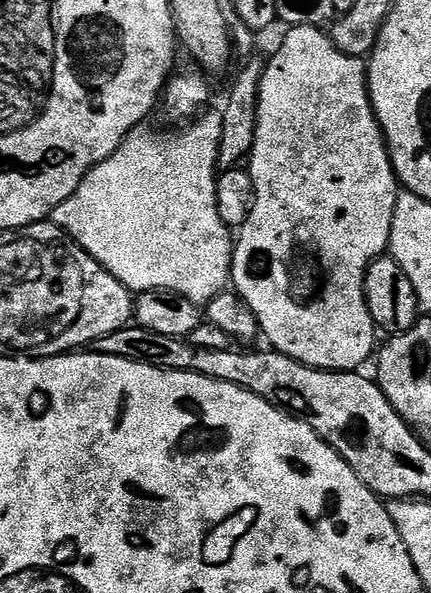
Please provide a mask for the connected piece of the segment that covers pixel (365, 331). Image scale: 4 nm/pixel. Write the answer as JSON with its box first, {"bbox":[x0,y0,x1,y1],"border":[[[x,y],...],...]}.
{"bbox":[230,26,398,372],"border":[[[294,26],[287,33],[288,35],[281,40],[276,55],[270,60],[267,59],[264,75],[260,81],[256,139],[252,145],[250,161],[246,166],[254,180],[256,199],[246,224],[239,227],[238,237],[232,248],[230,282],[236,293],[242,300],[246,300],[246,304],[254,312],[260,325],[260,334],[268,337],[267,345],[276,353],[285,354],[302,364],[313,366],[315,370],[356,372],[361,369],[360,365],[368,357],[369,359],[373,357],[378,346],[378,341],[376,342],[378,327],[372,321],[364,299],[364,277],[368,265],[388,250],[398,193],[396,169],[392,166],[388,144],[384,140],[380,121],[376,119],[372,97],[368,94],[368,68],[365,59],[346,56],[346,52],[332,45],[331,37],[319,26]]]}

